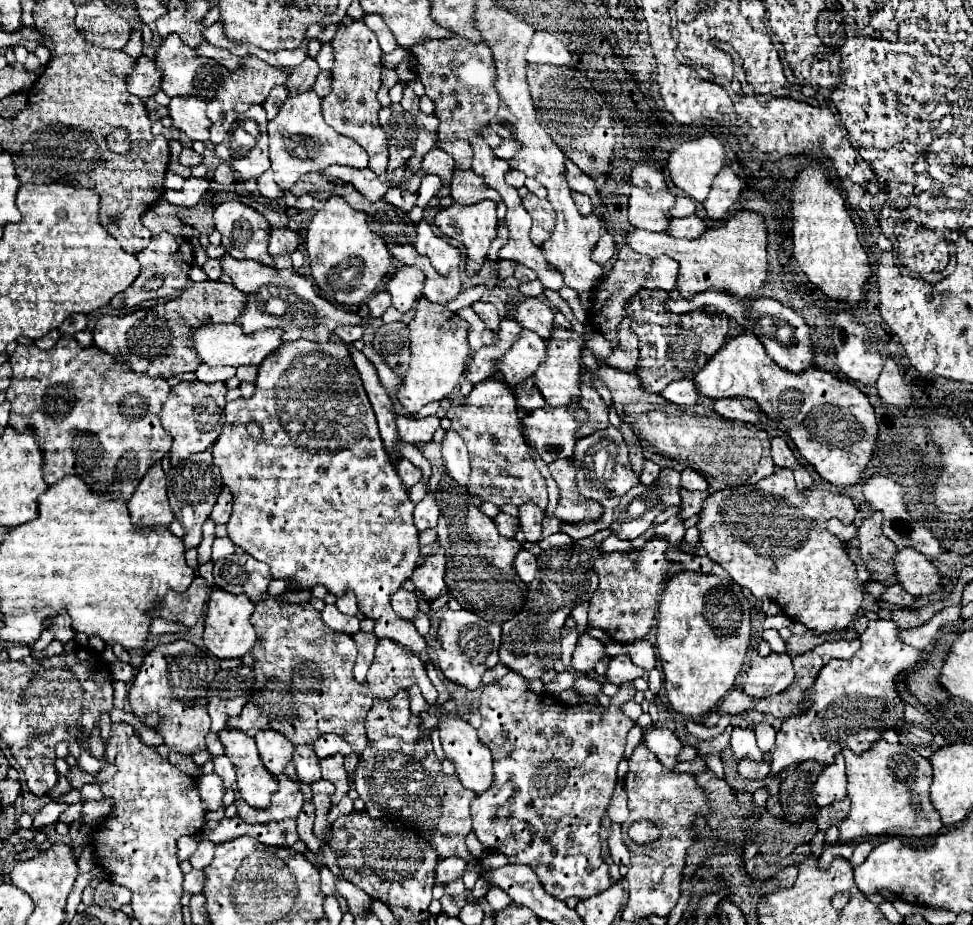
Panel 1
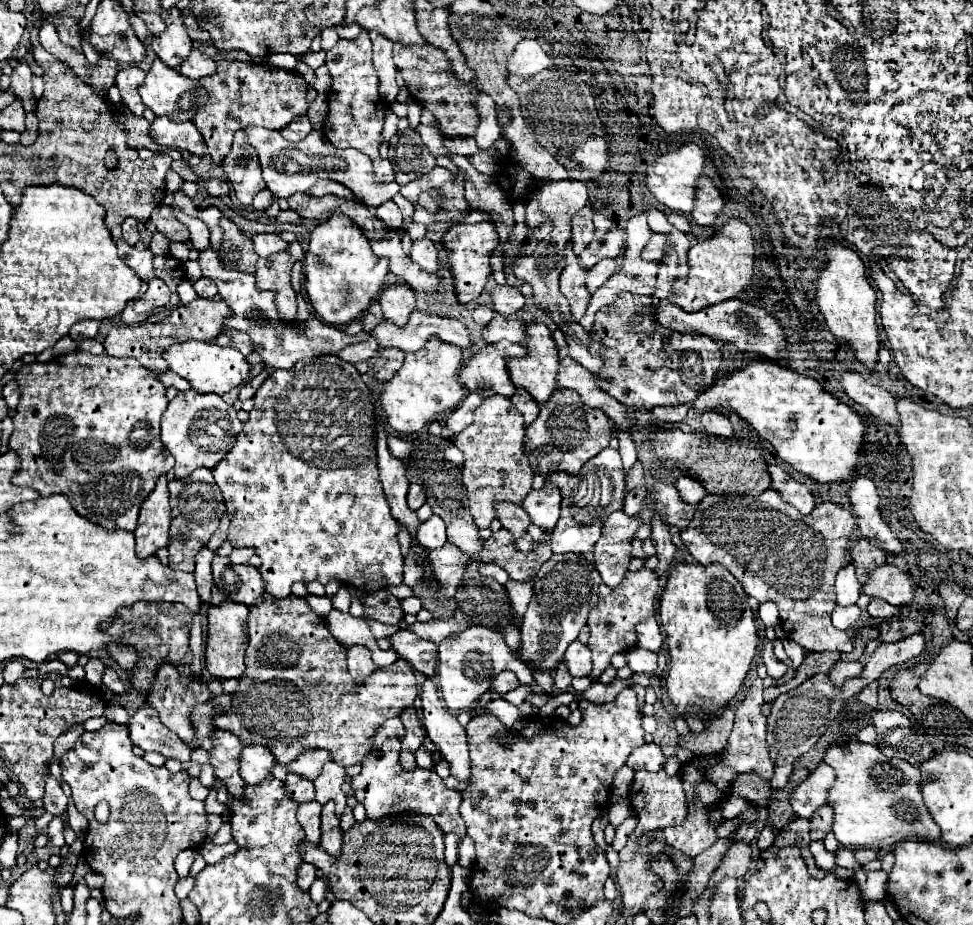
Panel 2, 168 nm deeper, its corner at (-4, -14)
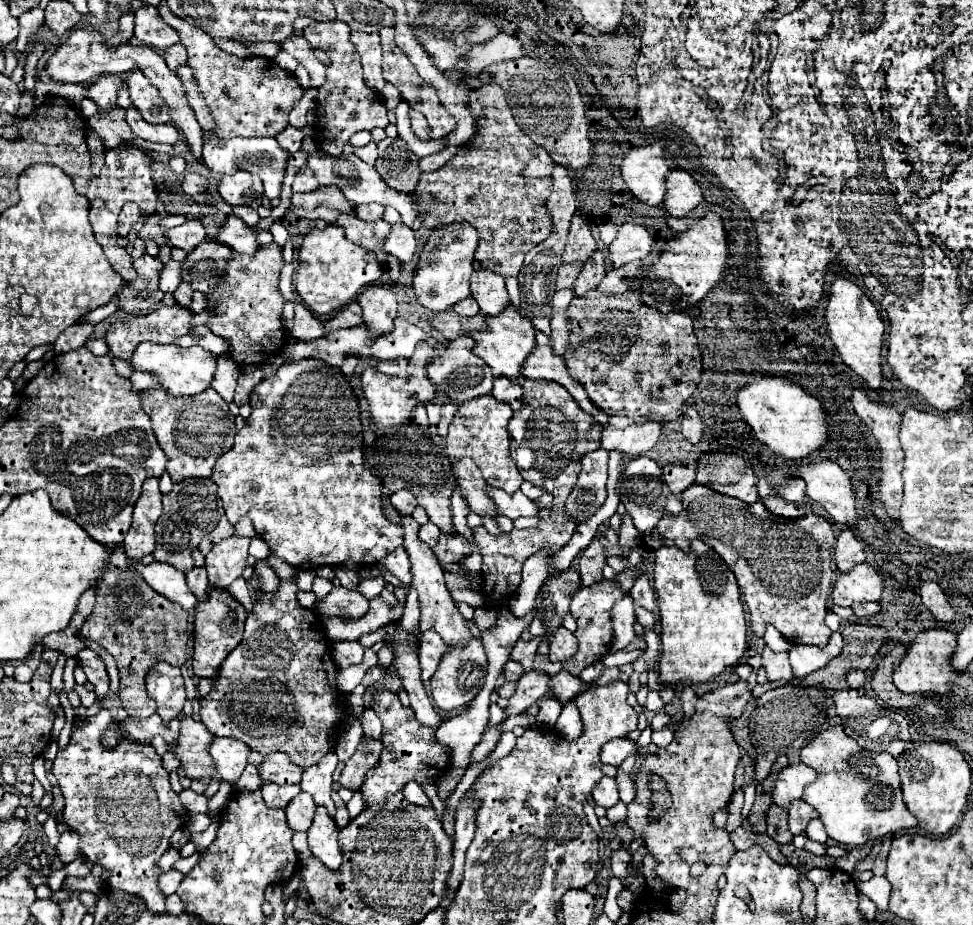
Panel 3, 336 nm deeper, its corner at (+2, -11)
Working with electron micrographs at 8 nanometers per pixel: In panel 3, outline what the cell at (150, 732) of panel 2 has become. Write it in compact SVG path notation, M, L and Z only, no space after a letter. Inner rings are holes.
M118 547L112 555L112 567L108 567L108 575L102 579L102 587L96 589L96 605L92 615L84 621L80 629L80 637L96 641L104 647L118 663L120 671L120 699L122 707L132 719L148 719L156 711L156 703L146 693L144 679L152 665L160 661L168 661L170 665L182 667L188 657L188 613L156 595L144 581L138 581L140 575L132 571L132 561L124 555L124 549Z

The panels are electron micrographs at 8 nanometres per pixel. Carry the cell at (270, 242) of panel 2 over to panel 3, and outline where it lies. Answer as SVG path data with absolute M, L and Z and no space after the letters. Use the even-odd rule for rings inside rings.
M228 215L228 221L220 229L220 233L216 235L216 241L232 247L238 253L254 255L260 249L260 243L256 237L258 237L258 231L248 227L242 219Z

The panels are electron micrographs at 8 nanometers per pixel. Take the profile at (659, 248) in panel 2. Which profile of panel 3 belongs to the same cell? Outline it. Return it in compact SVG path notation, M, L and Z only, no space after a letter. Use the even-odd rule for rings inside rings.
M626 223L620 227L618 237L608 247L610 261L612 261L614 268L618 268L630 263L630 261L644 259L652 253L652 245L654 245L654 239L650 237L650 233L642 225Z

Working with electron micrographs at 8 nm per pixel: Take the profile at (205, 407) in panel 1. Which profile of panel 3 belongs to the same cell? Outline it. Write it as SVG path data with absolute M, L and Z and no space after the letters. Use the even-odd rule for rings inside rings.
M146 389L144 411L150 415L154 435L168 457L166 471L174 483L186 477L210 477L218 457L222 457L234 443L234 415L214 389L194 397L174 397L164 389Z

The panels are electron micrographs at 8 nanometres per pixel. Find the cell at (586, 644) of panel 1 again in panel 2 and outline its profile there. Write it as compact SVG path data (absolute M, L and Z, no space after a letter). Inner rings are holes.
M574 640L566 654L564 654L564 662L566 662L566 668L572 676L588 676L590 670L592 670L592 660L590 660L590 650L586 644Z

